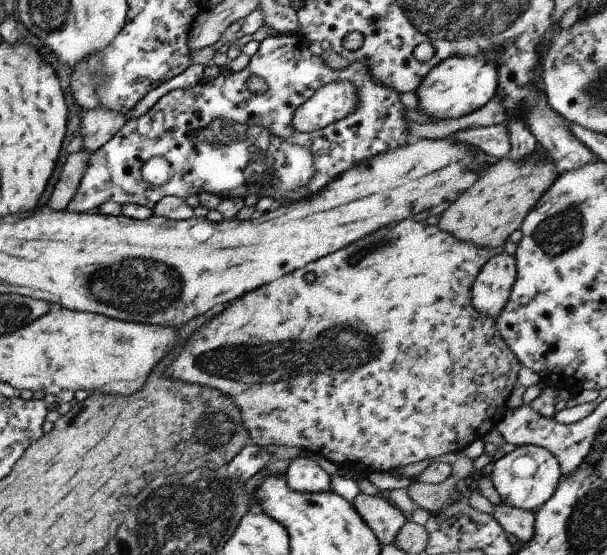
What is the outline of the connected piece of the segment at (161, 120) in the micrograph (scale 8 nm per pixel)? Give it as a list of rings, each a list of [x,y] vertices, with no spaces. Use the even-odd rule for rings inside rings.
[[[298,33],[269,35],[259,42],[257,52],[249,58],[249,64],[241,72],[223,70],[215,78],[204,79],[190,88],[174,89],[163,94],[145,114],[125,121],[106,144],[91,153],[79,186],[73,198],[67,202],[65,210],[77,214],[99,212],[99,206],[107,201],[120,205],[137,204],[152,210],[166,195],[184,200],[207,192],[221,198],[235,198],[259,192],[263,186],[266,186],[267,190],[273,190],[273,186],[281,186],[281,190],[284,190],[281,194],[283,201],[299,200],[315,194],[319,188],[325,188],[327,182],[331,182],[339,174],[345,174],[345,170],[351,170],[351,166],[361,164],[367,158],[373,158],[375,154],[385,153],[385,150],[405,146],[410,141],[407,135],[409,122],[403,117],[407,108],[401,104],[399,92],[389,86],[383,86],[383,82],[375,82],[365,62],[349,62],[343,69],[331,70],[319,55],[310,52],[308,44],[309,42]],[[250,76],[263,79],[267,88],[262,94],[249,92],[246,80]],[[337,80],[354,82],[357,92],[355,110],[321,130],[306,135],[296,134],[291,127],[295,109],[305,100],[309,100],[319,86]],[[155,156],[165,158],[171,166],[169,180],[159,186],[151,186],[141,178],[143,162]]]

